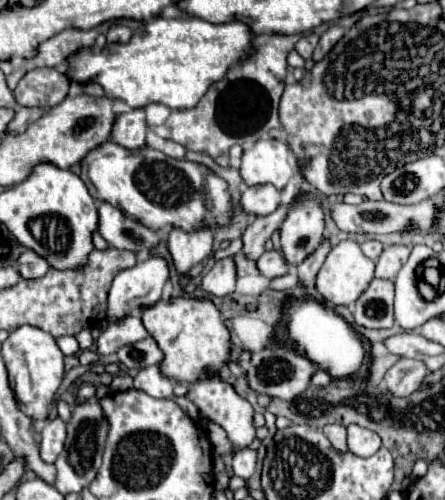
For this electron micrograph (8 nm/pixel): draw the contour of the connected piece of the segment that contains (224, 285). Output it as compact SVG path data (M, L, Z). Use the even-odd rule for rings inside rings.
M231 258L219 260L213 264L213 268L201 278L201 286L203 292L209 292L213 296L227 296L235 290L235 264Z

